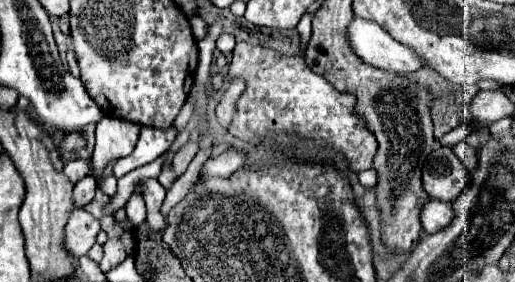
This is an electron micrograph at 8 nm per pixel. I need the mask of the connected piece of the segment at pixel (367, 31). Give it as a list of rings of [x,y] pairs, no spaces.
[[[355,17],[349,25],[349,45],[369,65],[395,73],[413,73],[423,67],[421,57],[403,43],[387,35],[377,23]]]

